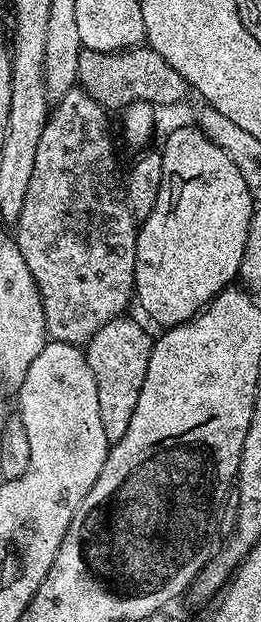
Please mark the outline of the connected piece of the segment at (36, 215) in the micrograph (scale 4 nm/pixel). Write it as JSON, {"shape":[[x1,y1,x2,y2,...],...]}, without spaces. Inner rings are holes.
{"shape":[[75,85,68,93,64,93,62,99,57,100,57,103,53,106,52,112,49,114,46,124,44,125,44,133,40,133,40,145,36,145,36,161,32,164,32,177,28,181,28,193,24,193,24,209,20,209,20,217,16,224,16,240,19,245,20,253,22,253,24,257,24,265,28,265,28,273,32,273,32,281,36,281,36,289,40,293,42,304,44,305,44,321,46,322,47,333,49,338,56,343,73,343,75,345,85,345,89,343,93,335,96,334,103,325,108,321,119,318,119,316,125,312,122,310,124,310,129,303,132,303,132,300,135,298,134,266,136,265,136,241,138,240,139,224,136,222,134,215,130,212,130,206,126,204,124,183,120,178,120,171,118,175,118,159,114,156,114,143,110,140,110,123,106,120,106,115,108,115,107,108,99,105,87,91,83,91,81,86,78,85]]}

